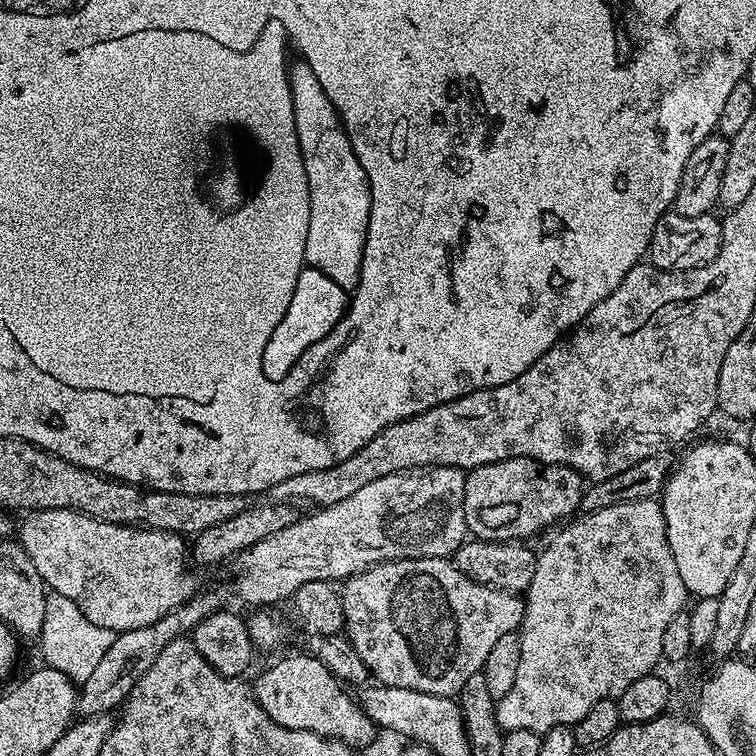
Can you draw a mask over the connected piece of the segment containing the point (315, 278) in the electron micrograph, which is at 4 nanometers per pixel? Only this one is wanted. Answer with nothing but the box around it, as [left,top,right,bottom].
[262,268,348,382]

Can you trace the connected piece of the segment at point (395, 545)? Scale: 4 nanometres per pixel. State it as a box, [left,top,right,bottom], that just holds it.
[236,466,469,606]

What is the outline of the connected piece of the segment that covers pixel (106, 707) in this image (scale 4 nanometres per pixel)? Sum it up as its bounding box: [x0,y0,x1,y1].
[78,591,221,717]

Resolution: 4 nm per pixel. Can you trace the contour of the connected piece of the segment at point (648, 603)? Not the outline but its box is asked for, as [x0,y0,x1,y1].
[496,499,690,734]

